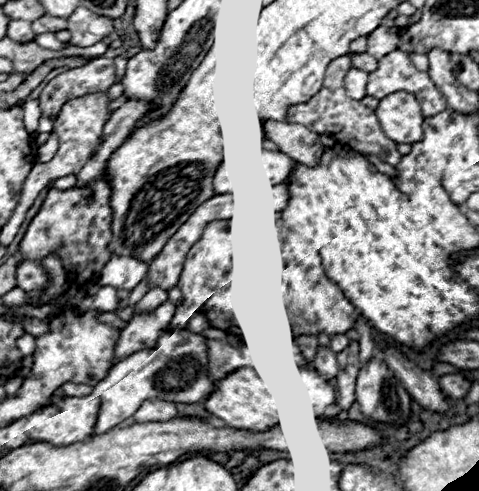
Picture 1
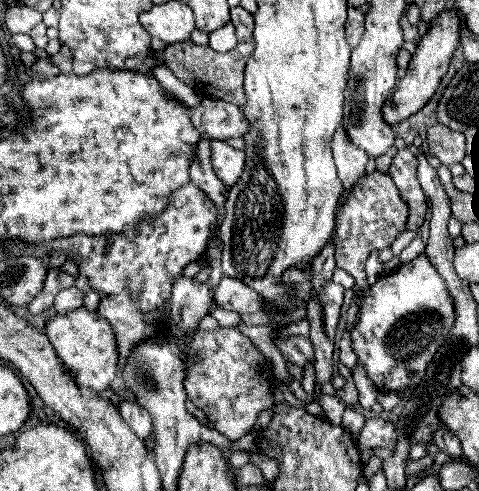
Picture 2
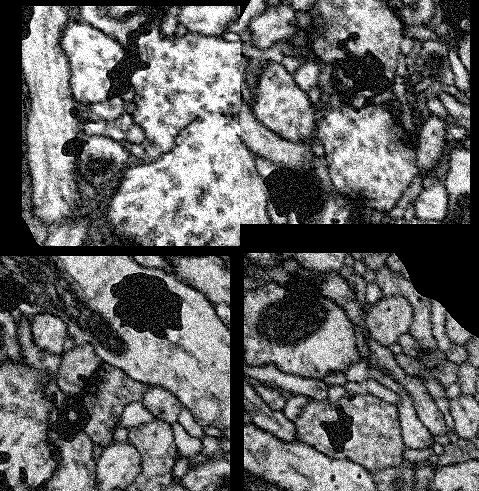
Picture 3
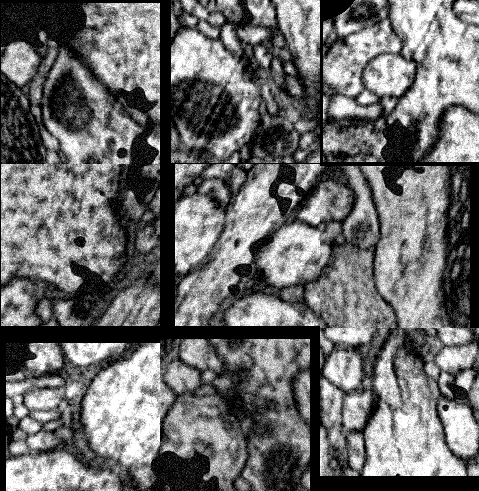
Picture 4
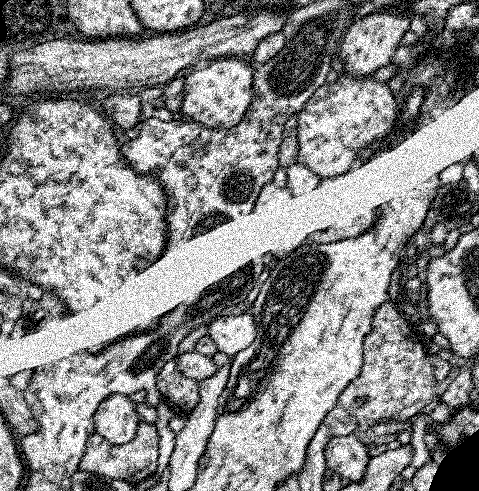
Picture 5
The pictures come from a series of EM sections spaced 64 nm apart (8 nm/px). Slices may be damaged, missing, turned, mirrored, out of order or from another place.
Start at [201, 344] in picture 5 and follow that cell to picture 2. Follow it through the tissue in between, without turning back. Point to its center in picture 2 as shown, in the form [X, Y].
[205, 179]

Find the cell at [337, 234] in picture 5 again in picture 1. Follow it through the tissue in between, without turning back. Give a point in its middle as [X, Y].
[28, 277]

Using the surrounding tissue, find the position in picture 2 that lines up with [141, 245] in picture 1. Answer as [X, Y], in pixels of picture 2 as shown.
[242, 264]

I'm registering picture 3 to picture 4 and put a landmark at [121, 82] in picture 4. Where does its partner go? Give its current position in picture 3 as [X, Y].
[235, 134]

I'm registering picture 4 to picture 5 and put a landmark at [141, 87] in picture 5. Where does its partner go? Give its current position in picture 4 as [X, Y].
[251, 177]

